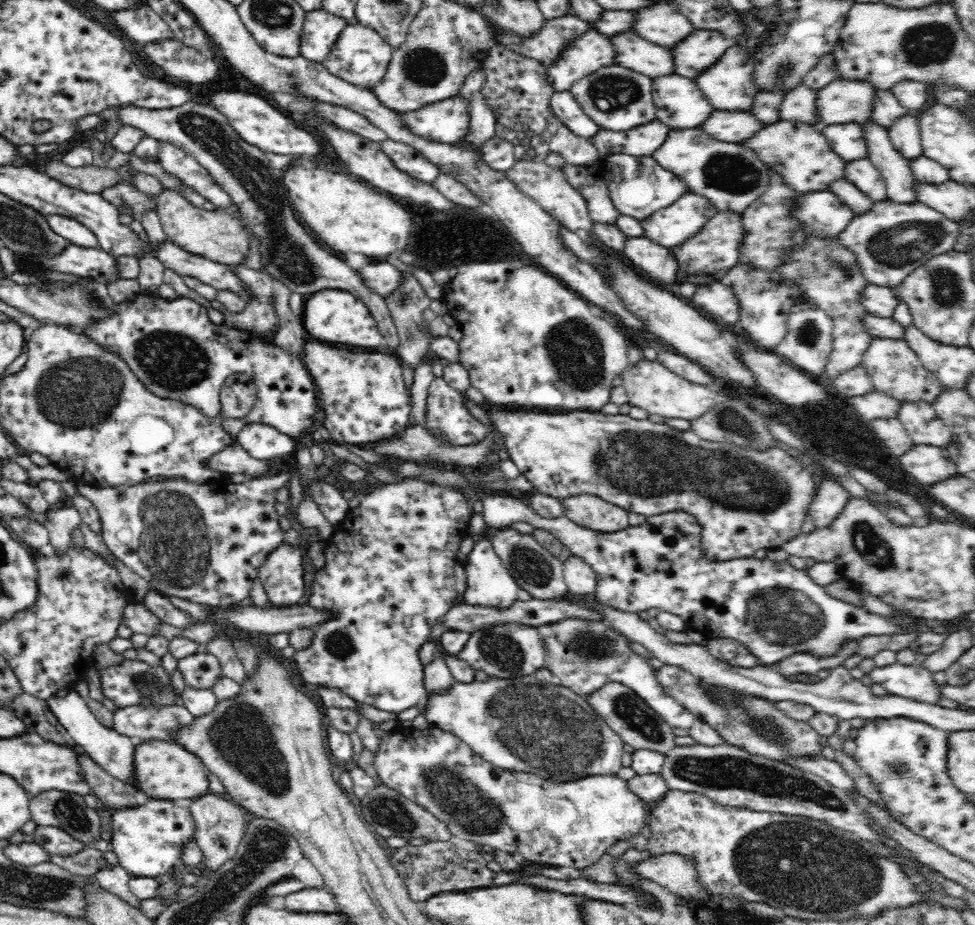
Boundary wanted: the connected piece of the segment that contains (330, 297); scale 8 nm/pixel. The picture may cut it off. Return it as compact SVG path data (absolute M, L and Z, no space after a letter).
M322 290L304 304L306 308L303 310L302 324L312 338L323 343L336 344L346 350L362 350L363 352L372 352L385 345L383 336L374 318L370 316L368 308L354 294L346 290Z

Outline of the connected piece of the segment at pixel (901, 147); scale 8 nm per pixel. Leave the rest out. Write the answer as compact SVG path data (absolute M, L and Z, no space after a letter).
M906 116L887 131L894 148L908 161L924 156L917 117Z

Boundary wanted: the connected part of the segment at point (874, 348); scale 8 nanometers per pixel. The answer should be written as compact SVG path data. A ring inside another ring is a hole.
M873 337L862 355L861 365L866 369L874 391L883 392L900 403L926 400L934 404L943 393L938 379L925 368L908 341Z

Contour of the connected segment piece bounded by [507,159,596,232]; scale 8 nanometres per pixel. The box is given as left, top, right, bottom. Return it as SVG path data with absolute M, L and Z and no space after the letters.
M520 162L514 164L512 170L508 170L508 176L511 180L516 180L516 184L520 184L522 192L526 192L529 196L532 196L543 208L546 208L560 223L566 225L569 231L576 231L584 229L585 231L592 232L595 228L594 219L590 216L591 210L588 207L587 198L583 196L583 192L580 192L578 188L574 188L570 182L568 182L568 176L562 168L554 168L554 166L547 166L546 164L536 164L536 170L534 170L533 162L524 162L522 164L522 172L520 172Z

